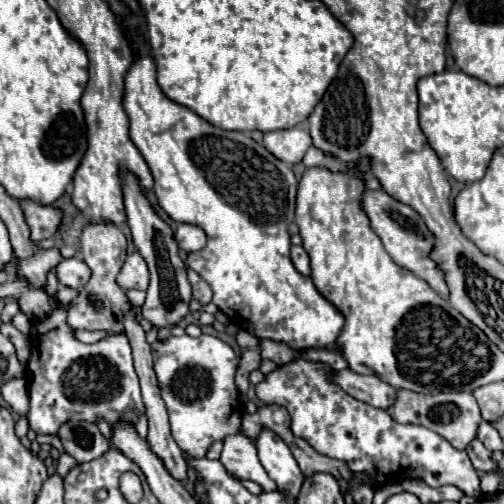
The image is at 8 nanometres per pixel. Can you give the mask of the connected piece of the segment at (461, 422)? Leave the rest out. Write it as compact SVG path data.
M398 390L398 400L386 410L400 424L422 424L436 434L444 436L454 448L464 450L476 436L476 428L482 422L476 398L470 392L442 392L440 396L420 396L416 392Z

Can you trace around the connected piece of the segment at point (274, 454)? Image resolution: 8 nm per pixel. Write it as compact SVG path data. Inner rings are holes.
M262 428L258 438L254 440L258 448L258 456L270 478L278 484L278 490L288 494L288 496L298 496L300 486L304 482L304 476L286 446L286 442L272 430Z

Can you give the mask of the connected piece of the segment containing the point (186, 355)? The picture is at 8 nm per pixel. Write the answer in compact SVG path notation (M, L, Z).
M184 334L180 338L170 336L166 342L154 342L152 350L156 354L154 368L156 368L158 384L162 390L162 400L166 402L166 408L168 408L172 436L184 452L188 452L194 458L204 458L204 454L212 442L224 440L224 436L240 430L242 404L238 398L240 396L238 388L234 384L238 358L226 342L222 342L216 336L208 336L208 334L202 334L200 338L192 338L188 334Z

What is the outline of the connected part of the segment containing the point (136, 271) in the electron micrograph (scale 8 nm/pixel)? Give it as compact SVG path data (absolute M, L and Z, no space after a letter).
M134 252L126 258L122 270L120 270L120 276L118 276L118 284L124 288L124 290L130 290L130 288L138 288L138 290L146 290L148 288L148 266L144 264L144 258Z

